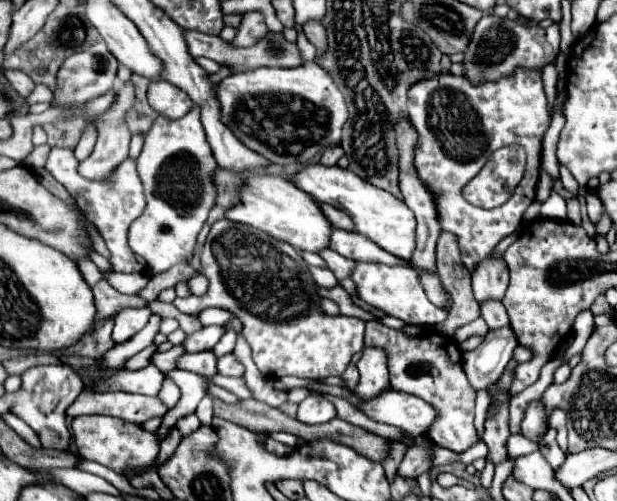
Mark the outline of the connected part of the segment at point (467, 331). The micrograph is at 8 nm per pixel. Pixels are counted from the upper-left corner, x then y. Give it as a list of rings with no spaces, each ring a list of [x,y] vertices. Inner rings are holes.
[[[478,318],[478,320],[474,320],[474,322],[470,322],[470,324],[462,326],[462,328],[458,328],[456,334],[454,334],[454,340],[456,342],[464,342],[470,336],[486,336],[486,334],[488,334],[486,322],[482,318]]]

